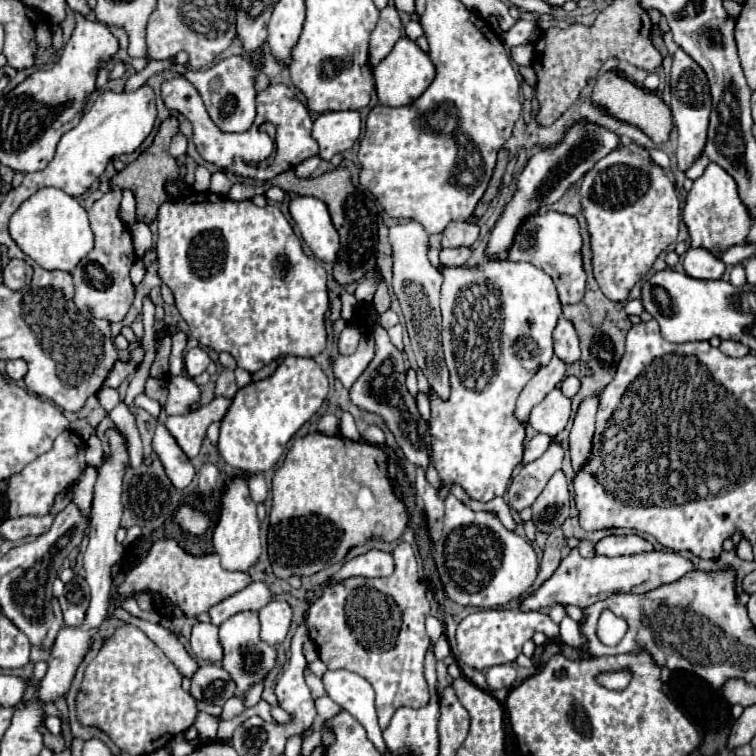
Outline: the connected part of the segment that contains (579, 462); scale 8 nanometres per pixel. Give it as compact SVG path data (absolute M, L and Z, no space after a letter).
M596 396L586 398L580 404L578 414L574 418L574 426L572 426L572 432L570 432L570 456L572 456L574 472L582 470L582 466L586 466L586 462L590 460L596 408L598 408L598 398Z

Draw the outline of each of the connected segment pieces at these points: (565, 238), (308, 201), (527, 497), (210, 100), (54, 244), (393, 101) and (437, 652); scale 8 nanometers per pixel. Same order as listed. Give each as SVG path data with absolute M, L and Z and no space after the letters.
M560 212L528 216L516 230L514 242L508 250L508 260L528 262L552 276L562 304L578 304L584 298L586 272L582 264L582 234L576 216Z
M296 196L290 200L290 214L314 256L324 262L334 262L340 244L326 204L318 198Z
M552 440L550 448L532 464L522 466L522 470L512 478L508 504L516 512L534 504L538 494L544 490L546 482L552 478L556 470L562 468L564 460L564 446L560 440Z
M230 56L216 66L198 72L188 72L182 68L182 74L196 86L212 122L220 130L246 132L252 126L256 116L256 70L246 56Z
M42 188L32 194L10 218L12 240L44 270L72 272L76 264L92 250L94 236L88 224L88 214L80 202L58 188Z
M400 38L392 52L374 66L374 82L376 82L376 94L380 104L384 106L408 106L412 104L434 80L436 68L426 52L420 50L420 46L410 38Z
M442 634L442 636L438 638L436 646L434 646L434 658L436 658L436 660L444 660L448 654L450 654L450 644L448 644L446 634Z

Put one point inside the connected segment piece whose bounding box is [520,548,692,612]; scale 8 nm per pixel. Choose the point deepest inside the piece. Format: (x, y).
(580, 581)

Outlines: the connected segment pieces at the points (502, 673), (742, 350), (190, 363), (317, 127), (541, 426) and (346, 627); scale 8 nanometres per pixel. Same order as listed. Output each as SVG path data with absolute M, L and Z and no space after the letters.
M500 664L500 666L492 666L486 672L486 680L488 684L498 690L498 688L510 688L516 680L516 668L514 664Z
M722 340L720 350L722 350L724 354L728 354L728 356L734 356L734 358L742 358L742 356L750 354L750 348L748 348L748 346L744 346L744 344L740 344L740 342L734 342L734 340Z
M198 346L190 348L184 356L184 366L186 366L186 372L190 378L200 376L208 368L208 364L210 364L210 356L204 348L198 348Z
M356 110L326 112L314 122L312 136L320 144L320 158L330 160L334 154L354 146L360 138L362 120Z
M556 386L552 392L546 394L546 398L536 404L528 416L528 424L542 434L556 436L570 420L570 398L562 394L562 390Z
M398 546L394 550L394 574L388 578L350 578L324 588L322 596L310 604L308 632L310 640L318 646L320 660L328 670L350 670L366 678L376 692L376 712L380 728L386 730L394 712L400 706L422 708L430 702L430 690L424 678L424 656L430 646L430 636L424 630L426 616L430 614L430 602L418 580L416 558L412 546Z

